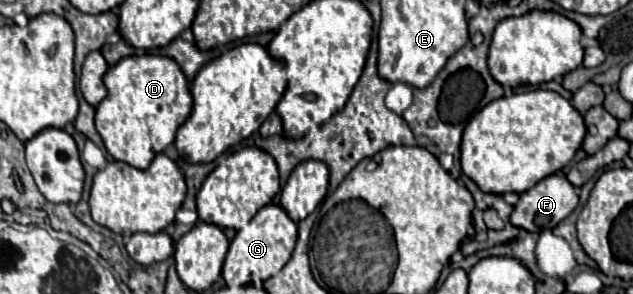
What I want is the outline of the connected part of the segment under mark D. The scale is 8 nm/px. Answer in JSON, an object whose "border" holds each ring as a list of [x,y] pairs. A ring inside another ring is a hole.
{"border":[[[128,56],[114,64],[106,76],[106,98],[96,106],[96,130],[114,160],[146,170],[152,158],[174,142],[176,130],[192,110],[188,80],[168,56]]]}

